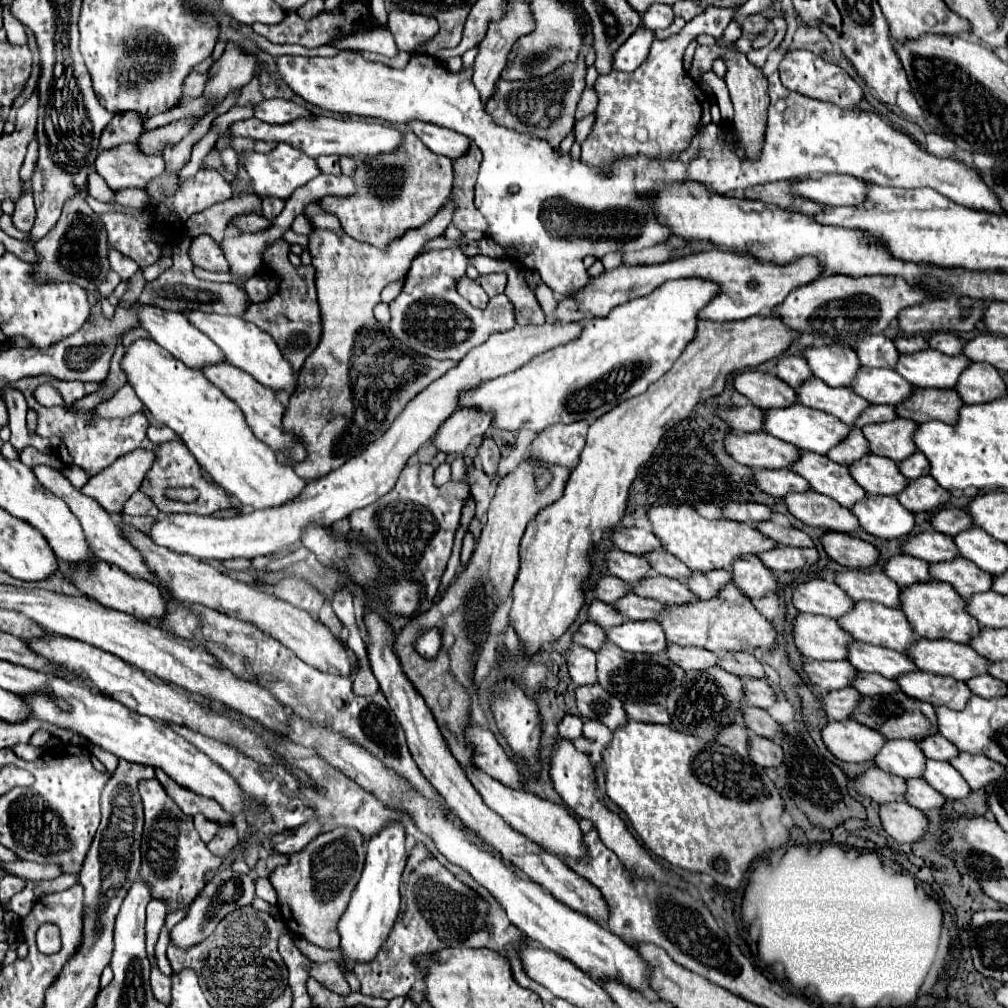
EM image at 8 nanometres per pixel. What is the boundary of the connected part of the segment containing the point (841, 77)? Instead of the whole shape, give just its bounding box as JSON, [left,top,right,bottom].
[779,49,863,109]

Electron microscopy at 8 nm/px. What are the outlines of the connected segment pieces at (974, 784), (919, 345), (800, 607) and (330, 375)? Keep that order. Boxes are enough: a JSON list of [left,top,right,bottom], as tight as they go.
[[949,753,1005,791],[893,335,927,353],[793,579,853,617],[277,201,457,481]]

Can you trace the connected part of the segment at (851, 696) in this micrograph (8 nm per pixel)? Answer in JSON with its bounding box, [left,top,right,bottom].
[821,687,861,721]

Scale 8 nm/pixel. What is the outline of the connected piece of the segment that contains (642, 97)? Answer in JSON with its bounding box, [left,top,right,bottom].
[581,7,735,169]

